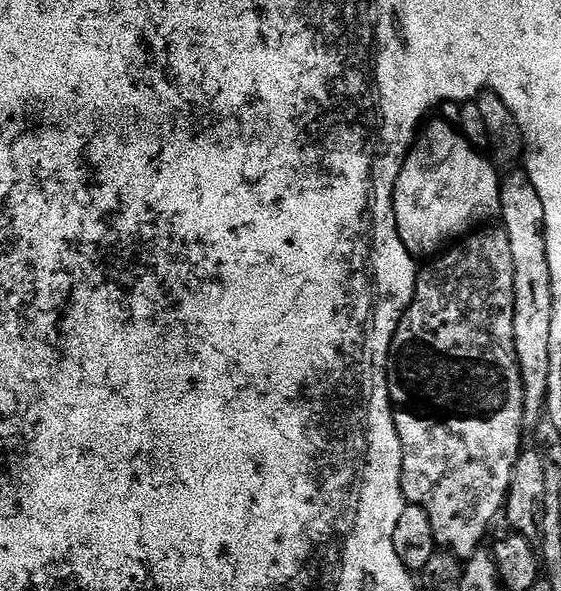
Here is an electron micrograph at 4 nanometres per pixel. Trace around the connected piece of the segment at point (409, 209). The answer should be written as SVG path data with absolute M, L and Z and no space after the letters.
M432 119L415 137L411 151L407 153L407 160L401 166L393 198L397 234L401 234L405 250L409 250L409 254L416 258L434 257L442 253L452 242L466 237L472 230L490 225L494 221L491 219L500 215L505 204L505 199L503 200L502 194L499 193L500 173L496 165L480 149L474 148L454 123L451 125L443 120L434 120Z

